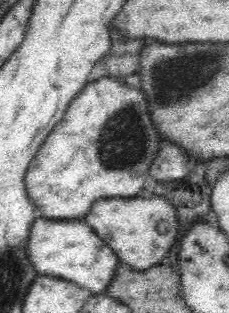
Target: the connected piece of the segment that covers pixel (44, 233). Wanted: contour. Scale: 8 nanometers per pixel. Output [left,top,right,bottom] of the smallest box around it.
[27,219,117,295]

